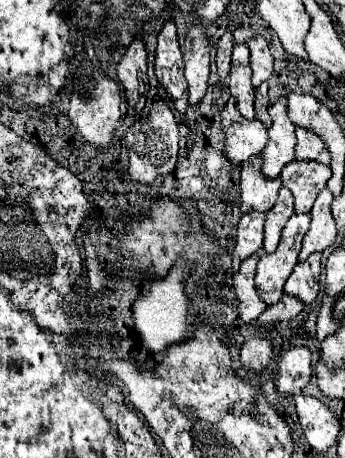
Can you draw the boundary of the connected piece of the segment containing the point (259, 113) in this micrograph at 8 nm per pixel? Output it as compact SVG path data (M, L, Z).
M256 95L254 109L256 109L256 119L260 119L264 123L264 127L270 127L270 115L266 115L266 101L264 101L264 97Z

